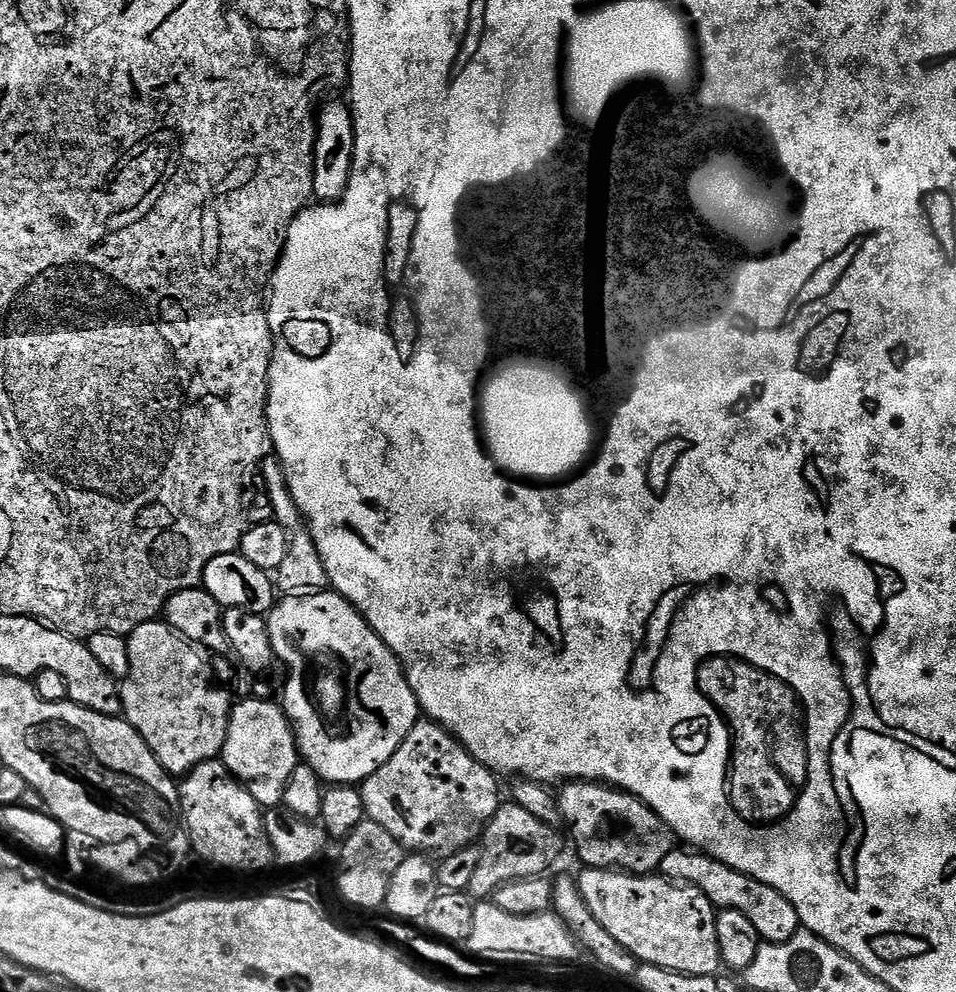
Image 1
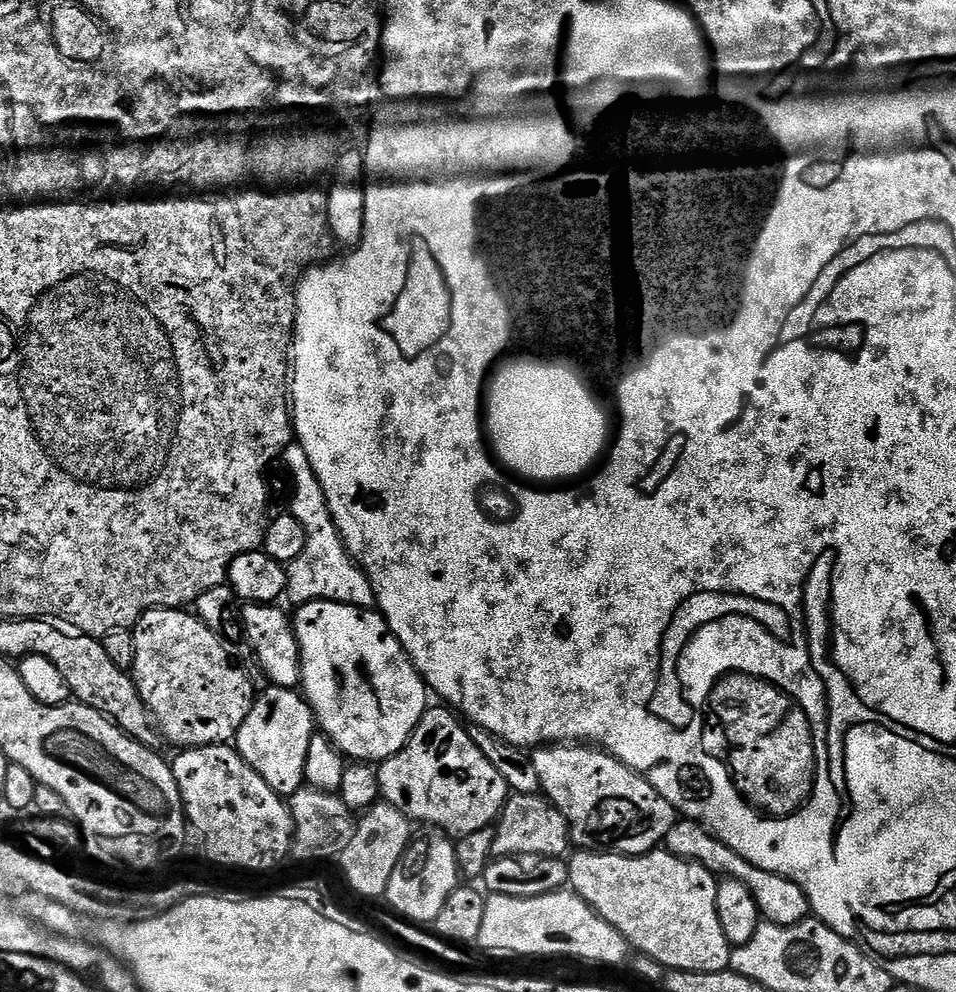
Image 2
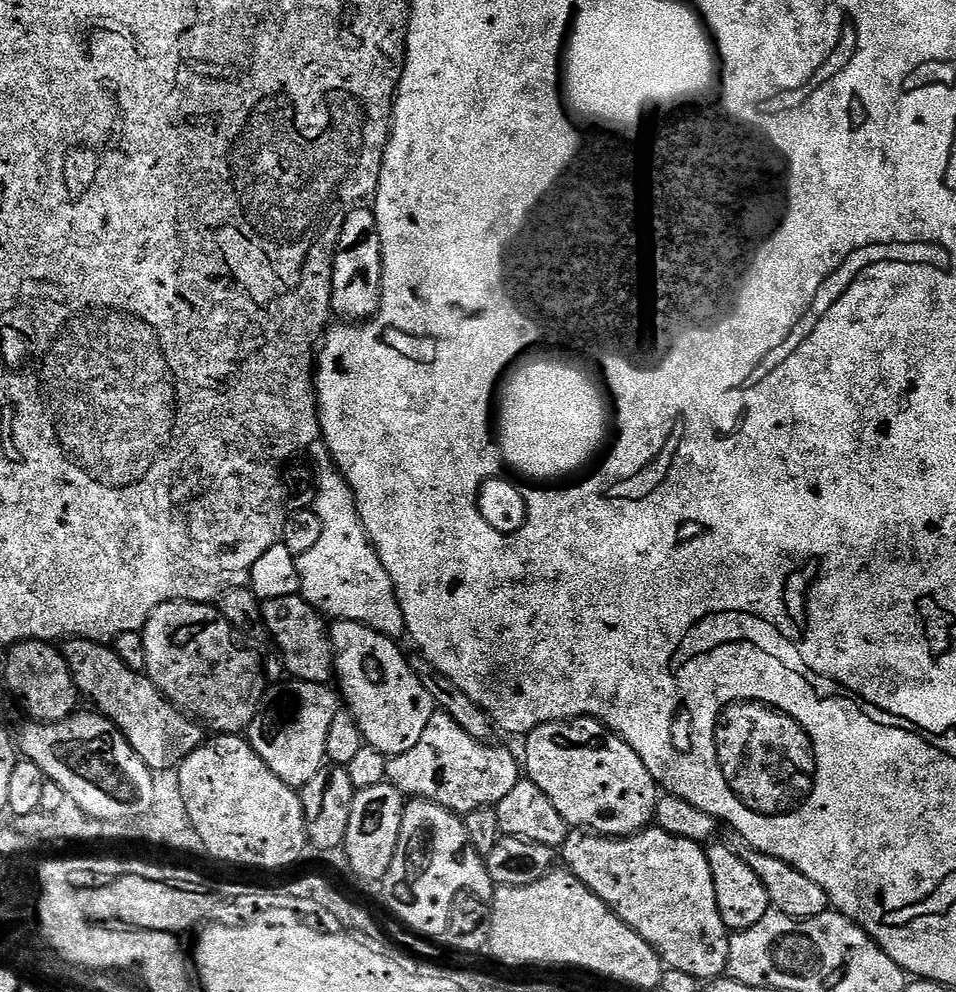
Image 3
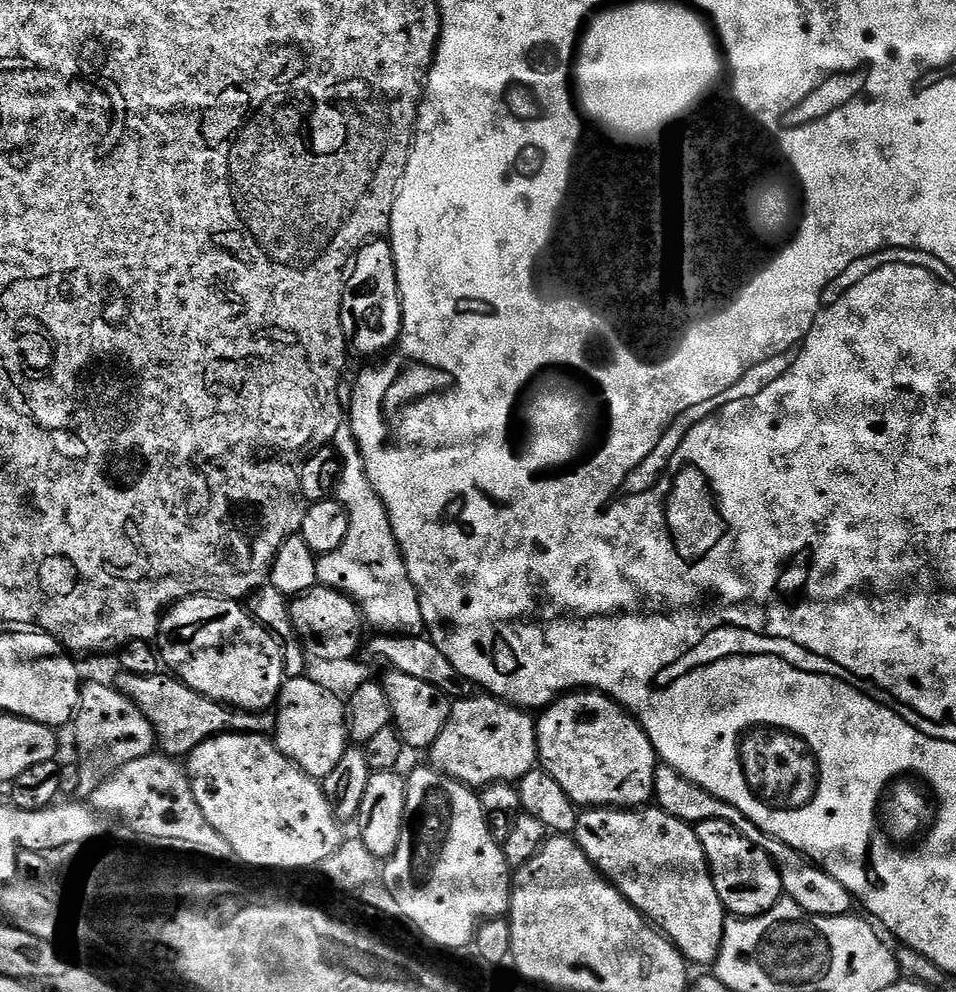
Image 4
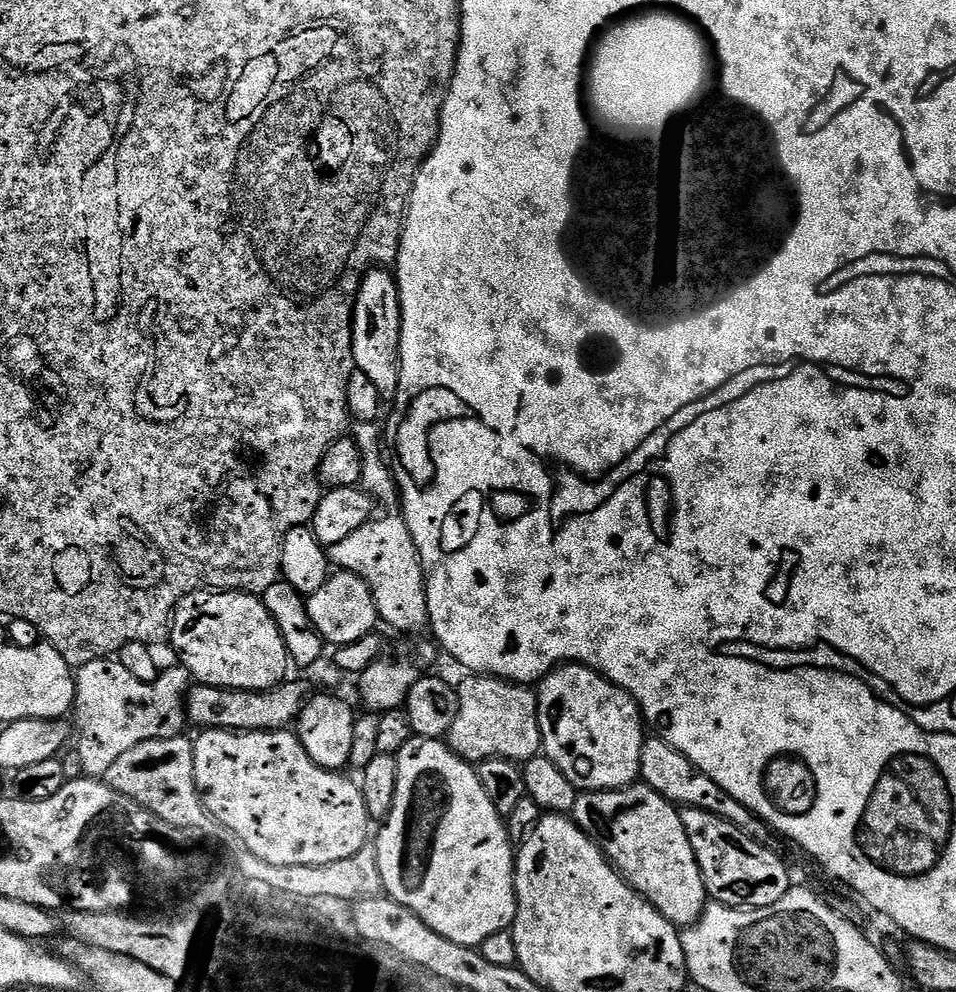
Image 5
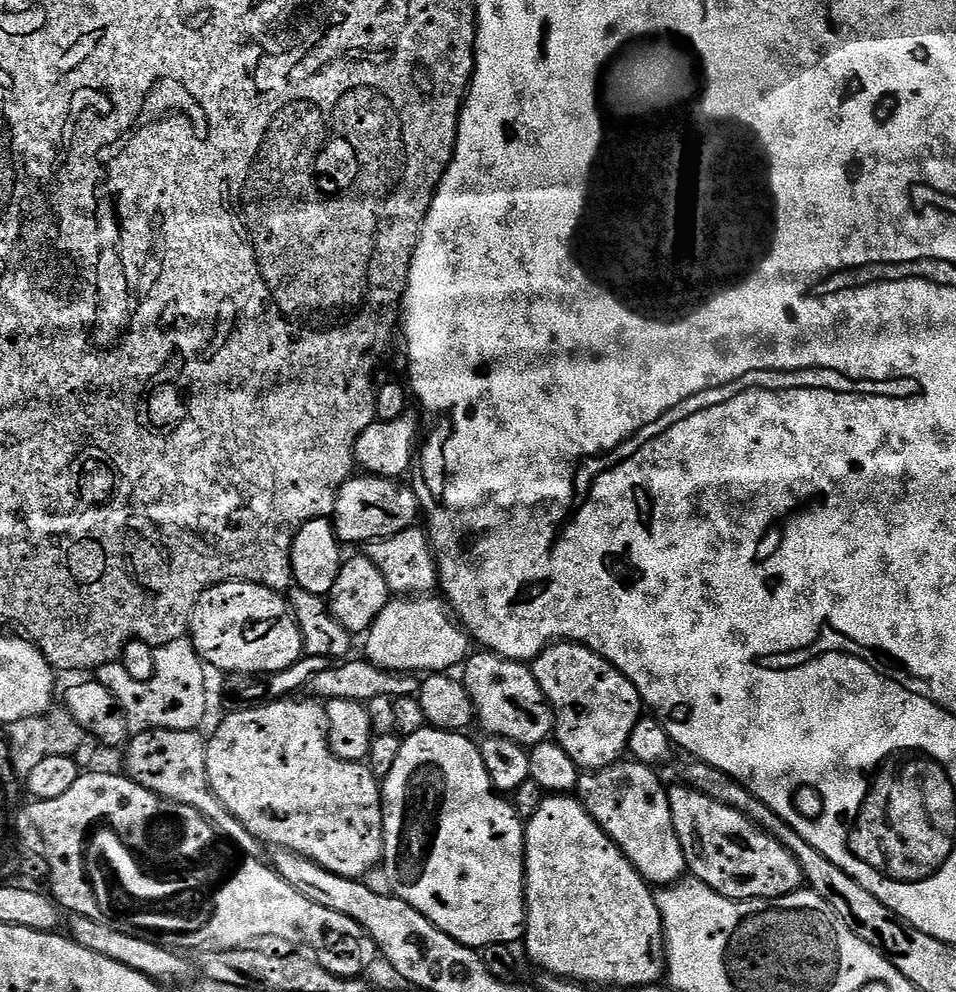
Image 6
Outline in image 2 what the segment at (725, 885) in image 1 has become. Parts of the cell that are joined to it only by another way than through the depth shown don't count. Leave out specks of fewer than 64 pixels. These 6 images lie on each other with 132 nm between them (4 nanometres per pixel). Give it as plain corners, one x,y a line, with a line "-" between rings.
687,818
677,819
670,834
666,834
663,847
683,860
693,860
706,870
710,870
717,878
727,878
742,882
750,894
754,894
754,902
758,902
761,917
769,924
778,926
794,926
798,922
809,919
810,909
806,894
795,884
770,870
762,870
762,866
754,866
754,862
746,862
742,854
734,854
726,842
722,842
701,824

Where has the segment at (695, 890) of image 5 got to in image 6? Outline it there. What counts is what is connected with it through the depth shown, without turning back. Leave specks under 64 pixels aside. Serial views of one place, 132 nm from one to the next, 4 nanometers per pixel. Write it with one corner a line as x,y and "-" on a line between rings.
617,762
606,766
605,768
598,768
595,770
588,770
581,775
578,786
575,790
575,795
580,801
580,805
584,807
585,810
598,822
598,826
602,826
602,830
612,841
616,843
617,846
622,850
622,854
626,854
626,858
630,863
639,870
641,876
648,881
649,885
652,886
667,886
670,884
677,883
688,872
688,863
684,857
684,851
682,846
678,842
678,834
674,830
674,818
670,814
670,802
668,801
668,788
665,785
660,785
660,780
655,776
653,769
646,764
638,764
635,762

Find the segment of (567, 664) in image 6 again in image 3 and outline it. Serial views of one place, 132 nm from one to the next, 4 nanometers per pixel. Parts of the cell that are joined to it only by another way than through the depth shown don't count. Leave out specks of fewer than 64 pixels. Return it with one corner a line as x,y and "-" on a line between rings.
579,716
577,720
559,720
538,726
533,732
527,733
524,744
524,756
522,752
522,768
526,773
527,779
534,782
548,798
554,802
554,808
562,814
562,818
572,830
587,830
595,832
597,836
611,836
613,838
623,838
626,836
635,836
637,832
643,832
656,819
656,803
660,801
662,795
656,779
646,770
642,758
638,758
636,751
623,740
621,736
615,735
611,728
608,728
602,721
596,720
592,716

